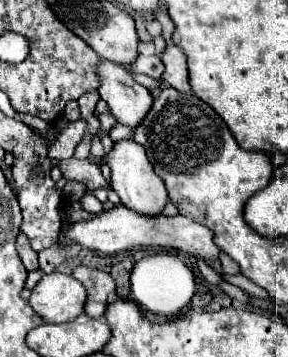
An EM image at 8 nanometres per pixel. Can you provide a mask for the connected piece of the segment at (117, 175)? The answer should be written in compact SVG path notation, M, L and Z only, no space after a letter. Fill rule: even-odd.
M133 140L117 142L107 156L107 164L111 168L111 188L119 194L123 206L129 206L129 210L133 210L133 212L151 214L151 216L157 216L163 212L163 208L169 200L165 184L153 172L153 166L147 160L145 150L137 142L133 142Z

